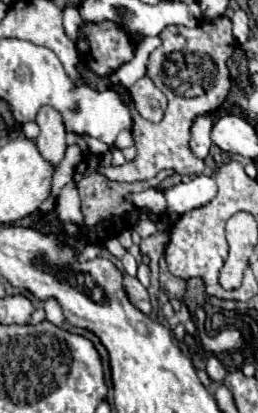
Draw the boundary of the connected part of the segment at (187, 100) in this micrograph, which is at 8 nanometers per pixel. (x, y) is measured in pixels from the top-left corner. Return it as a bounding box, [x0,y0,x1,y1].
[98,17,234,181]

